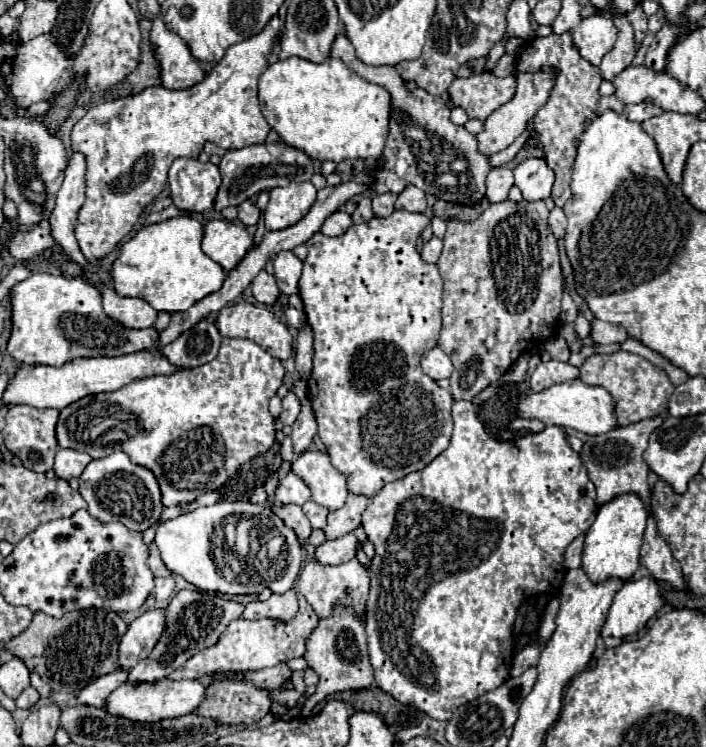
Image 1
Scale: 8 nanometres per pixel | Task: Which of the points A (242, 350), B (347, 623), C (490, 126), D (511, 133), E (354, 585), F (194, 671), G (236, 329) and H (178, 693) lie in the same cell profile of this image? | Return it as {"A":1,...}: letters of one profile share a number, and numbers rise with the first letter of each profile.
{"A":1,"B":2,"C":3,"D":3,"E":4,"F":5,"G":6,"H":7}

